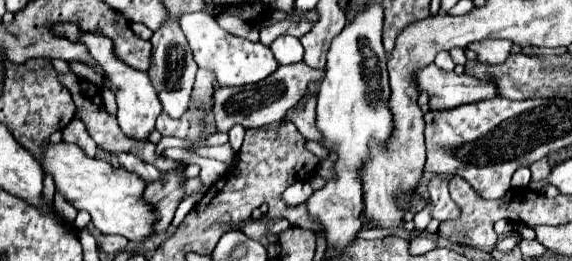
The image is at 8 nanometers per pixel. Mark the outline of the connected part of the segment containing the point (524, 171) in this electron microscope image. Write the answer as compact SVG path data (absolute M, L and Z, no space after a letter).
M521 167L513 173L513 179L511 179L511 187L527 187L529 185L529 179L531 179L531 173L529 173L529 167Z

